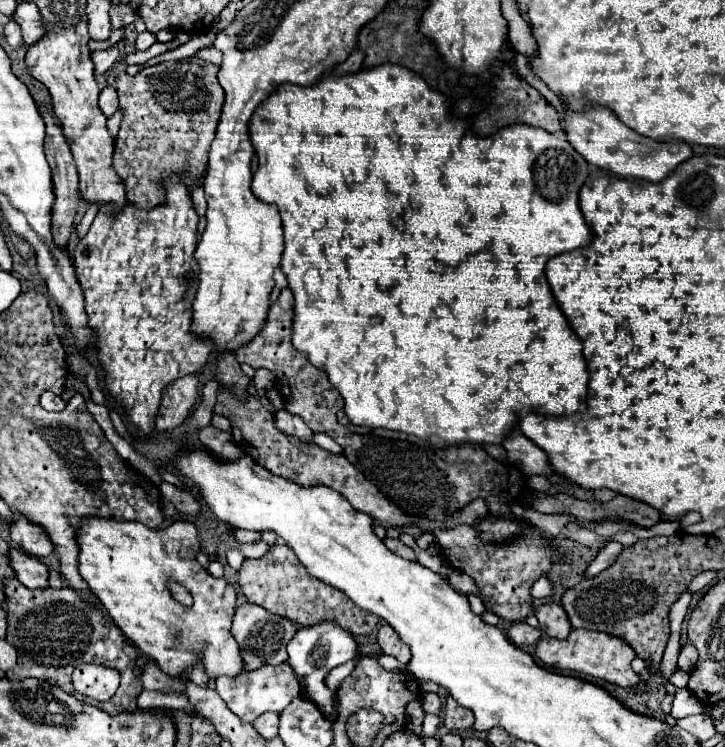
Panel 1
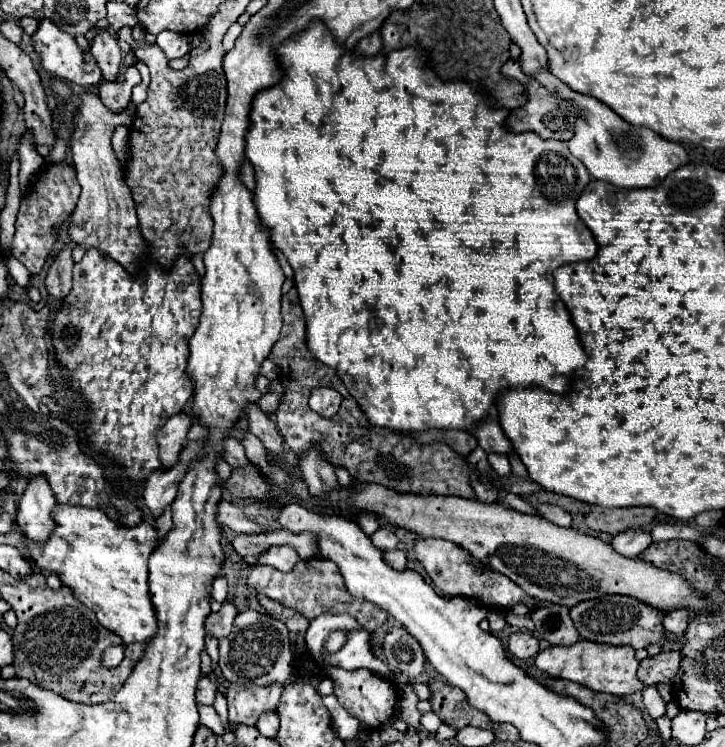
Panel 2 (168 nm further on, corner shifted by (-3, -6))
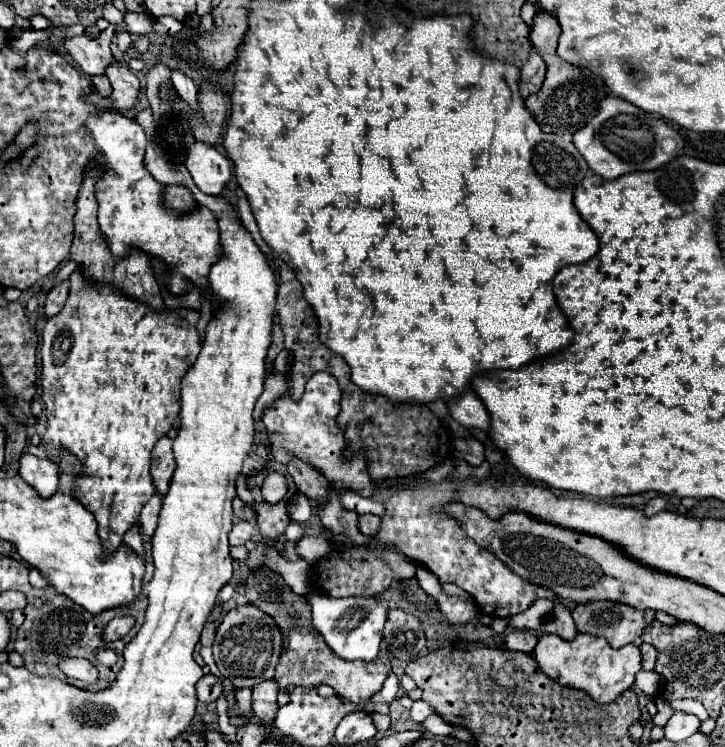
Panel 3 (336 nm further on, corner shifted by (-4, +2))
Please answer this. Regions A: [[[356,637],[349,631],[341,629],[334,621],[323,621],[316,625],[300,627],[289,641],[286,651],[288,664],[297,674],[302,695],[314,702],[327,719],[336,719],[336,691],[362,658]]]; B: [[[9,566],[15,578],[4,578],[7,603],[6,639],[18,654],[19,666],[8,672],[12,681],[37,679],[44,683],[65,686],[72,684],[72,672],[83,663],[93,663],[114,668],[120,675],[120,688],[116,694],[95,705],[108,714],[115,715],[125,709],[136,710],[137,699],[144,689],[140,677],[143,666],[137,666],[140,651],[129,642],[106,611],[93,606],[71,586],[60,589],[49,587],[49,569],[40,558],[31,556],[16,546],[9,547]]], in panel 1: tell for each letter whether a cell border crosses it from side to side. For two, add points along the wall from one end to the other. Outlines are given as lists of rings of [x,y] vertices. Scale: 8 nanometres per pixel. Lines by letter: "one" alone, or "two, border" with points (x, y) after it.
A: two, border (359, 650), (351, 659), (337, 665), (324, 678), (324, 682), (335, 691)
B: two, border (16, 576), (31, 589), (48, 587)

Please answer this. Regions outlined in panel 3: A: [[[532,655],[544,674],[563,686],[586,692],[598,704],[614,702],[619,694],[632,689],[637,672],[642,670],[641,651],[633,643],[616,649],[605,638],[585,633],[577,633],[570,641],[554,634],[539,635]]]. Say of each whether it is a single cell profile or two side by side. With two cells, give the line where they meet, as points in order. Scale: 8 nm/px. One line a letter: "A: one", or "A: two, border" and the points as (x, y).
A: one

